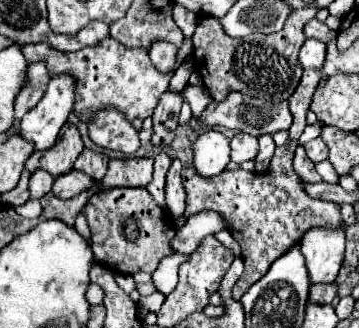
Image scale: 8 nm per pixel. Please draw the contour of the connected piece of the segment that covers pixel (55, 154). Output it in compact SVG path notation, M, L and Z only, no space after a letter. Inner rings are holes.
M66 124L60 134L58 134L58 140L54 144L54 148L50 148L50 152L34 152L24 168L32 174L36 170L46 170L48 174L52 174L54 178L66 174L72 170L74 162L76 162L76 156L84 150L84 144L80 140L80 132L72 126L72 124Z

